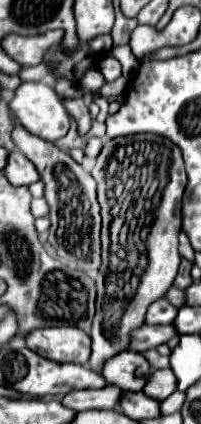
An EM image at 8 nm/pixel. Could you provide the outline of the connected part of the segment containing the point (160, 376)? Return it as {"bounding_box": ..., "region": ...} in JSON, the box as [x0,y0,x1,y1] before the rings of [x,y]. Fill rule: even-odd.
{"bounding_box":[144,368,178,402],"region":[[[170,368],[156,370],[156,372],[152,372],[152,380],[148,380],[148,384],[144,386],[144,394],[162,402],[172,392],[176,392],[176,384],[178,384],[176,376]]]}

